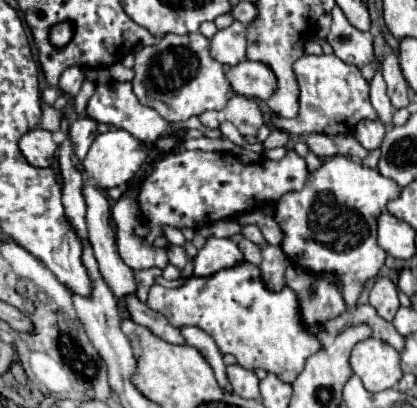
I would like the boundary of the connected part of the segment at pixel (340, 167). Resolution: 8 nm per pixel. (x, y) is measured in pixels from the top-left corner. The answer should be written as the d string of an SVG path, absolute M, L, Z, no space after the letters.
M333 156L309 174L301 190L287 192L275 210L275 220L283 230L281 250L291 264L311 274L333 274L347 308L355 308L367 284L385 264L385 250L377 244L377 216L387 202L397 198L401 188L385 180L377 170L363 168L357 160Z

